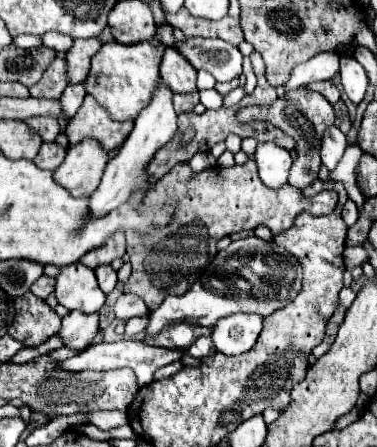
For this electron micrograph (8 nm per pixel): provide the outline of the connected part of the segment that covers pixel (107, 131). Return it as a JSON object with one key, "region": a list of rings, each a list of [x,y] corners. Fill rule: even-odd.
{"region":[[[86,95],[74,119],[66,125],[66,135],[70,139],[70,145],[82,141],[82,137],[94,137],[102,141],[102,145],[106,145],[108,149],[116,149],[126,141],[132,127],[134,119],[114,121],[92,95]]]}

